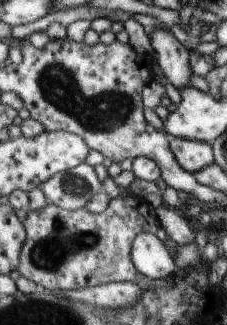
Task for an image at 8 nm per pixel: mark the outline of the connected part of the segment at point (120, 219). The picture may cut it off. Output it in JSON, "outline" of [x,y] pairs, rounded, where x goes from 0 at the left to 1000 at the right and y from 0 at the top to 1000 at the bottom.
{"outline":[[[577,591],[476,615],[471,640],[401,655],[374,637],[278,646],[207,622],[181,646],[123,646],[93,695],[110,738],[84,769],[70,831],[211,895],[357,892],[485,868],[577,868],[599,831],[573,794],[581,738],[612,714],[683,723],[683,643],[639,609]]]}

